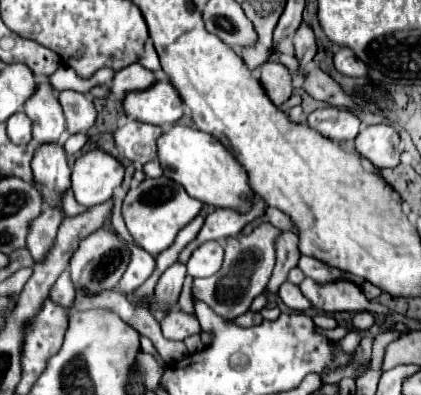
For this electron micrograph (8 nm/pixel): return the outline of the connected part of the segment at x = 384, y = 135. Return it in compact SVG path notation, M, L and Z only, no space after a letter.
M388 124L362 128L356 136L356 150L376 168L394 168L400 162L398 134Z

